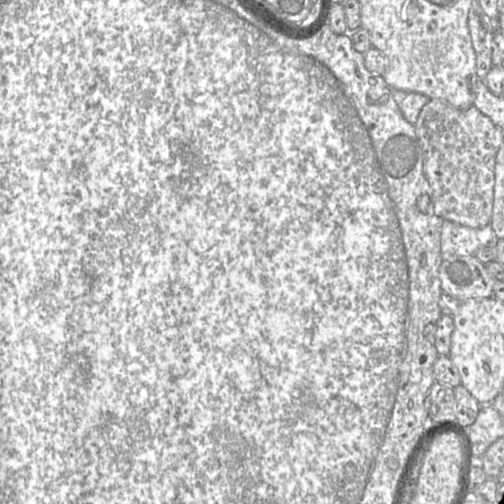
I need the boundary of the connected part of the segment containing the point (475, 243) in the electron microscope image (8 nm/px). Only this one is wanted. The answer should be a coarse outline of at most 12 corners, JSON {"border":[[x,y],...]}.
{"border":[[444,221],[441,254],[474,255],[498,240],[490,225]]}

